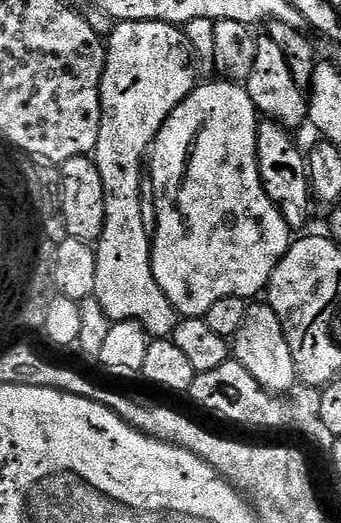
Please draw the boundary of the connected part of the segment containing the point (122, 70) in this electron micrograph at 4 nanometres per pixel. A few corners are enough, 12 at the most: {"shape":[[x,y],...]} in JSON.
{"shape":[[116,22],[95,164],[105,225],[94,297],[165,339],[145,160],[197,86],[186,30]]}

